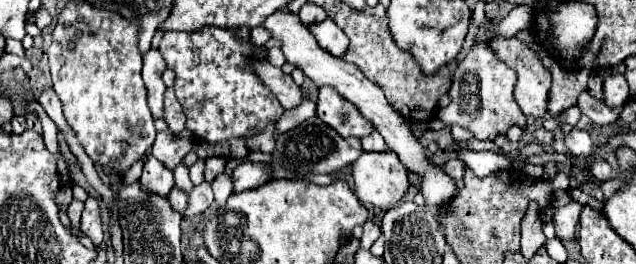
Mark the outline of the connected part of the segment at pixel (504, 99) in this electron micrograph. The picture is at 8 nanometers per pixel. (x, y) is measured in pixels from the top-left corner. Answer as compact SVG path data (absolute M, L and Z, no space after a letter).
M475 43L453 73L453 85L449 89L451 105L439 109L437 117L441 121L467 127L475 135L475 139L481 141L495 141L499 135L505 135L505 131L513 125L525 129L525 115L513 95L515 83L517 73L509 69L503 61L499 61L493 49L489 49L489 45Z

